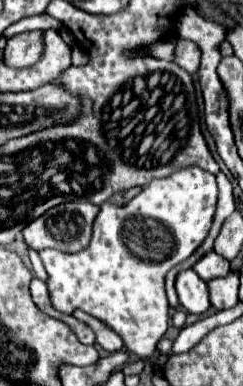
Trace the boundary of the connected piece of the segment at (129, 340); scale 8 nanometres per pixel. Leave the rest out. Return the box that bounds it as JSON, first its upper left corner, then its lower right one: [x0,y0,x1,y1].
[39,168,217,360]

